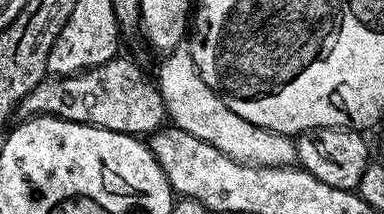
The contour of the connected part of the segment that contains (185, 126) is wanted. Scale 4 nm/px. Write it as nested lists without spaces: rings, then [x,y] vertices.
[[[191,45],[175,46],[167,51],[165,58],[168,59],[160,66],[158,85],[167,121],[175,129],[190,132],[190,136],[198,136],[198,140],[206,140],[206,144],[214,144],[218,152],[226,152],[226,156],[235,162],[253,166],[291,166],[297,161],[296,143],[289,135],[275,134],[272,130],[250,124],[250,120],[242,120],[242,116],[230,112],[223,97],[209,88],[206,80],[202,80],[198,64],[194,64]]]

